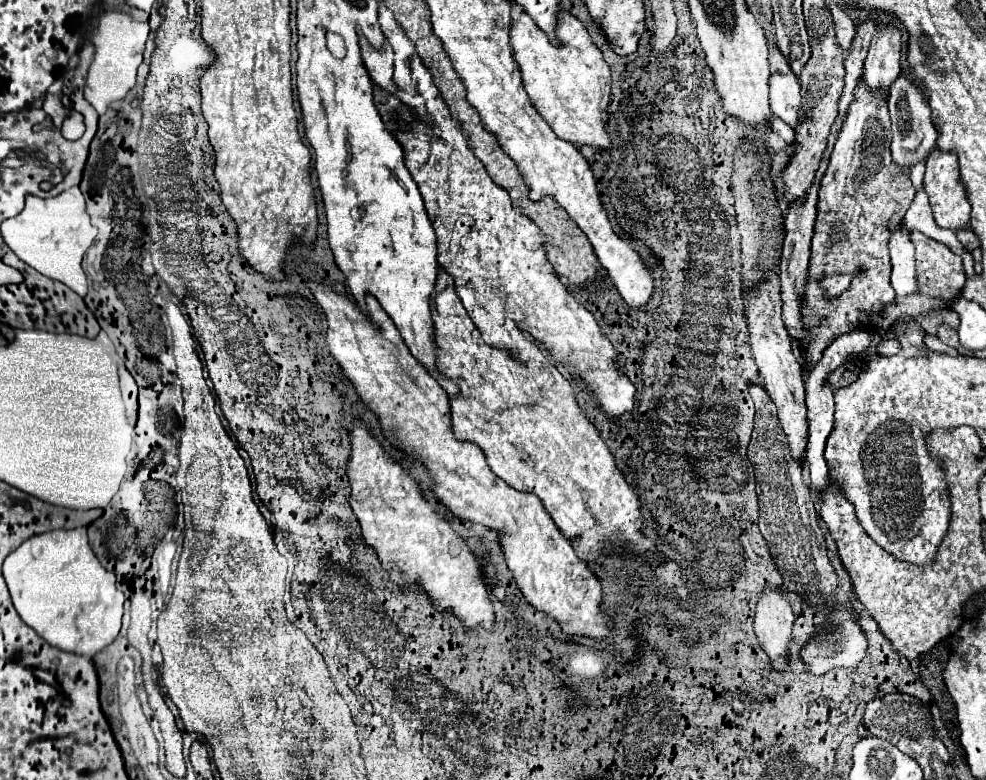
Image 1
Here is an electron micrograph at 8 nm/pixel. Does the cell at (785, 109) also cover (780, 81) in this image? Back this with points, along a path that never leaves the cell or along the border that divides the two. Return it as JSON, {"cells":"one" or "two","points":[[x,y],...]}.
{"cells":"one","points":[[780,96]]}

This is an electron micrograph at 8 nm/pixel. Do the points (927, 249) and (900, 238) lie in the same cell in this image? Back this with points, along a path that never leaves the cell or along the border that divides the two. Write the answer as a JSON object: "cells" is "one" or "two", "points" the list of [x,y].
{"cells":"two","points":[[896,297],[909,297],[911,294],[918,292],[915,272],[915,247],[913,246],[911,239],[909,238],[910,233]]}

